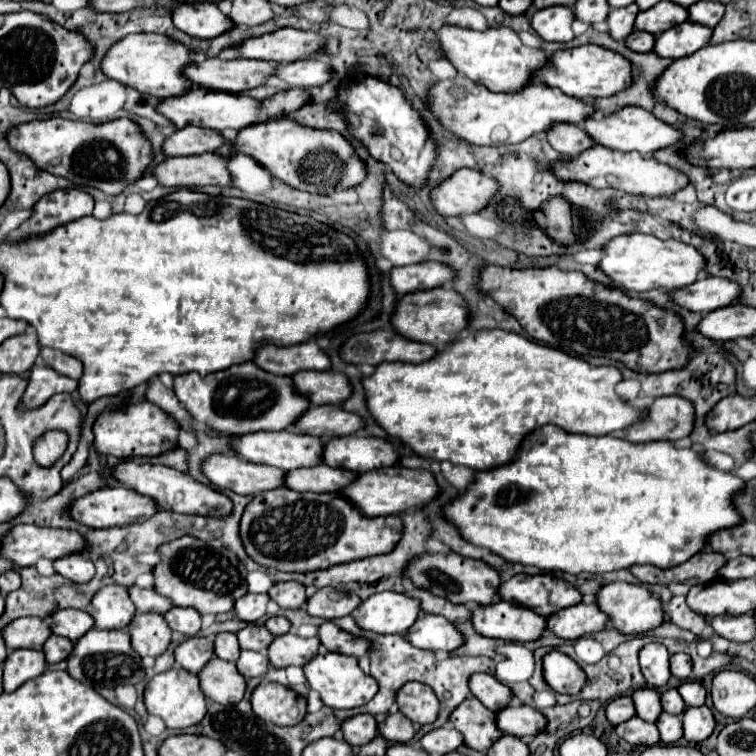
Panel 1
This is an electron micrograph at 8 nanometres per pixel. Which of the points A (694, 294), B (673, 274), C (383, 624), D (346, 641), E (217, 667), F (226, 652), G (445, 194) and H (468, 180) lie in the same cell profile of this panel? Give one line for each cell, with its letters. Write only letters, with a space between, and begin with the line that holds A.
A
B
C
D
E
F
G H

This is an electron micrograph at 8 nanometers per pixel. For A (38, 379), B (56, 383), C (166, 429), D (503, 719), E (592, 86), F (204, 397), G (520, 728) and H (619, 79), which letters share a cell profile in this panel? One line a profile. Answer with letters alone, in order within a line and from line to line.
A B
C
D G
E H
F

